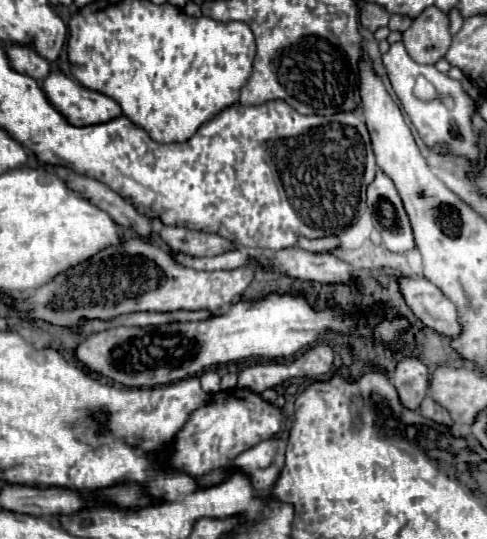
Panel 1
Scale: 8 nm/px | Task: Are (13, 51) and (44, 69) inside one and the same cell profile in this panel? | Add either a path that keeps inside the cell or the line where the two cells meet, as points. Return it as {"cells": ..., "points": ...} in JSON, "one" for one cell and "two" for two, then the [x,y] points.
{"cells":"one","points":[[36,73]]}

